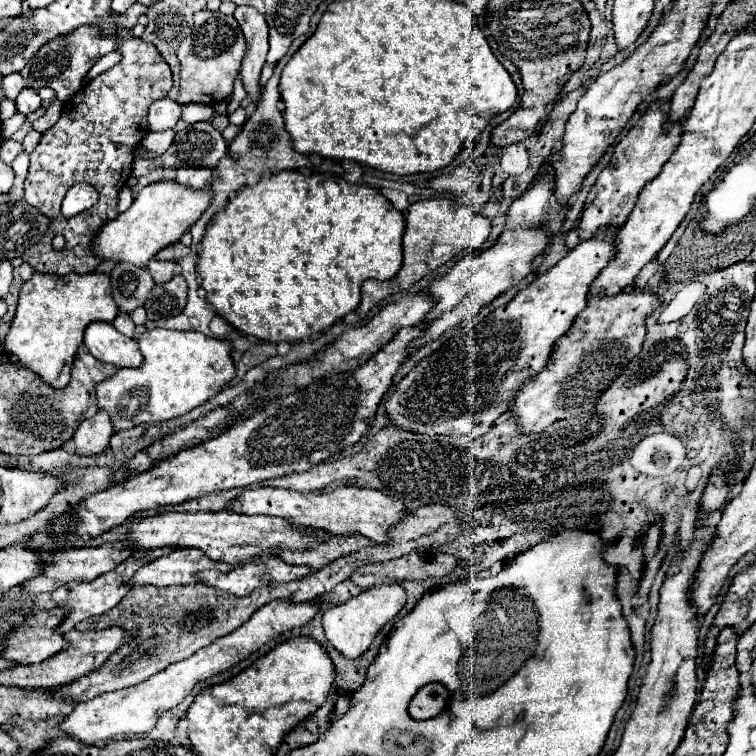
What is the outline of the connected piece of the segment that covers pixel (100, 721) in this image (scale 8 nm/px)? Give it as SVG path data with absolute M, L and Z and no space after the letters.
M272 600L258 608L248 622L244 622L234 632L214 640L206 648L200 648L196 654L192 654L188 660L172 664L170 668L150 676L150 680L144 680L142 684L130 686L126 690L118 692L106 692L102 696L96 696L88 702L80 702L70 716L62 720L62 730L70 736L78 738L86 744L108 744L114 738L124 738L130 734L146 734L154 728L158 718L178 706L198 682L204 682L216 674L222 674L236 666L238 662L252 656L256 650L266 646L274 636L280 636L292 628L306 626L318 612L322 610L322 602L310 600L310 602L292 602L292 600Z

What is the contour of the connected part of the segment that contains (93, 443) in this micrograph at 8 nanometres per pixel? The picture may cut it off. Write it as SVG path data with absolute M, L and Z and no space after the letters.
M96 414L88 420L84 420L78 430L74 432L74 444L76 444L76 454L78 456L96 456L100 454L112 436L110 428L110 416L106 414Z

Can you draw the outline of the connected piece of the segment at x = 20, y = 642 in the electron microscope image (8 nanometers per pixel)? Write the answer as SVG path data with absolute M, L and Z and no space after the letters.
M64 608L44 610L30 616L30 624L26 624L26 628L18 628L18 632L6 640L6 658L16 664L40 664L66 650L68 642L60 632L56 632L64 618Z

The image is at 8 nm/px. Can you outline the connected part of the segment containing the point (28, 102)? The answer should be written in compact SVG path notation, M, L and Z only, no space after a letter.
M24 88L24 90L18 94L18 98L16 98L16 110L18 110L20 114L30 114L30 112L38 110L40 106L42 106L42 100L40 100L40 96L38 96L36 90Z

